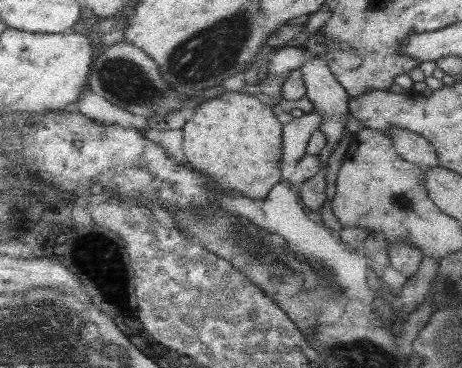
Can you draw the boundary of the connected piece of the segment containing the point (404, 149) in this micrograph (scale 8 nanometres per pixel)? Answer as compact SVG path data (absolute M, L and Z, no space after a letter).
M399 127L395 131L391 131L389 135L395 140L397 152L405 160L425 168L440 166L440 157L429 139L409 129L400 129Z

